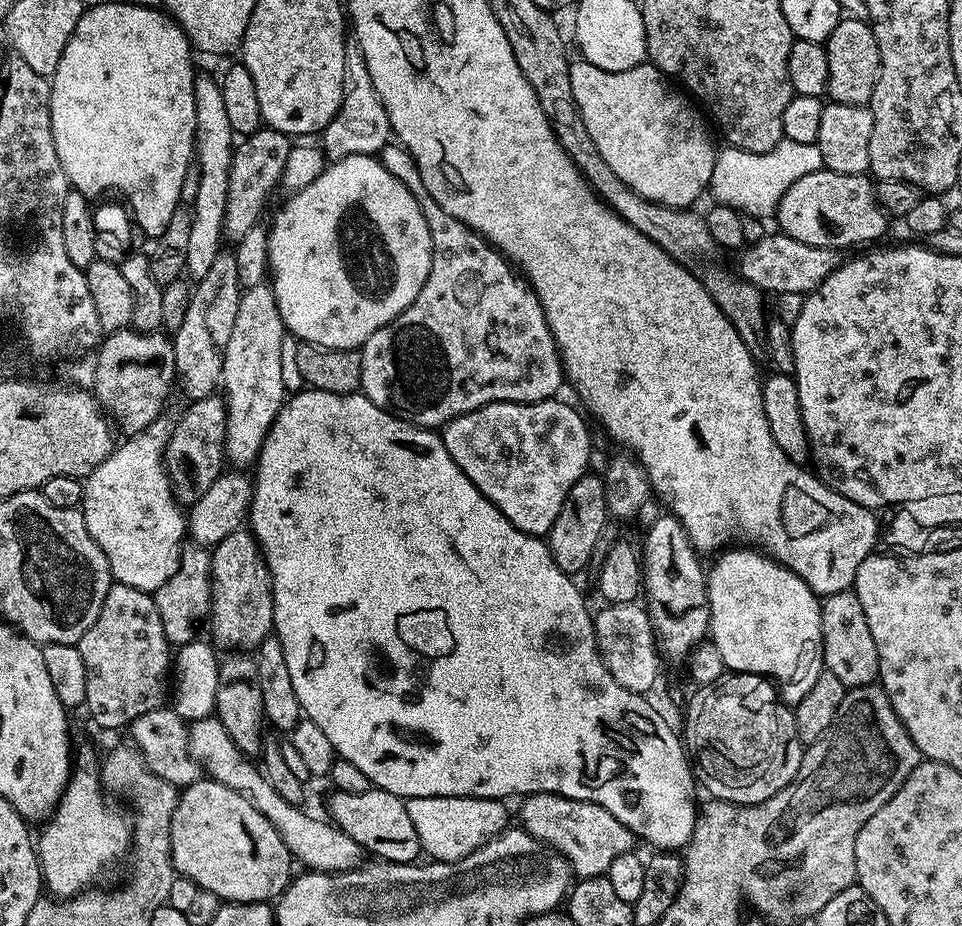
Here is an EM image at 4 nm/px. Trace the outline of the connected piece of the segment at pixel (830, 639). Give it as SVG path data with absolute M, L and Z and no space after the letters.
M855 591L823 597L820 617L826 671L836 675L845 689L877 683L880 675L878 650L874 646L874 638L870 635L870 625L866 623L866 610L862 610L862 602L858 602Z

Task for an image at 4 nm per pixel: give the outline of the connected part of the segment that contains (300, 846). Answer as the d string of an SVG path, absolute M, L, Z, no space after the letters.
M215 714L188 724L188 745L192 757L211 779L247 796L251 804L272 823L274 830L278 830L290 855L299 863L301 860L305 869L313 872L345 872L360 867L362 850L358 842L354 842L350 834L346 834L327 819L319 820L318 817L303 812L303 807L286 802L286 798L282 798L282 794L278 794L278 790L274 790L274 786L266 782L263 771L257 765L255 768L252 765L255 763L242 750L238 750L238 746L234 746L234 738L226 734L226 726L222 726Z

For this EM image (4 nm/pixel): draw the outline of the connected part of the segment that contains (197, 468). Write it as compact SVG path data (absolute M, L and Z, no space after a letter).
M213 394L188 404L184 417L172 425L172 433L164 451L164 467L172 482L173 497L181 505L190 506L220 477L226 464L224 443L226 442L227 407L219 395Z

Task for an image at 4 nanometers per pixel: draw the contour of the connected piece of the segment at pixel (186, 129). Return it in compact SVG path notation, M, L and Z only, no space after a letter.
M107 2L104 5L85 7L84 13L78 18L78 26L66 42L66 50L62 54L62 62L58 62L58 70L50 78L52 89L52 133L54 134L54 146L58 150L58 158L62 162L62 170L66 170L69 185L83 196L95 198L99 192L107 188L117 188L128 195L127 203L130 205L131 215L135 223L152 238L163 235L174 210L181 207L183 179L186 178L188 168L194 164L194 145L196 142L196 107L194 106L194 86L198 75L197 69L192 69L192 56L194 49L188 43L188 35L180 29L179 24L159 7L138 5L135 2L129 4L113 4Z

